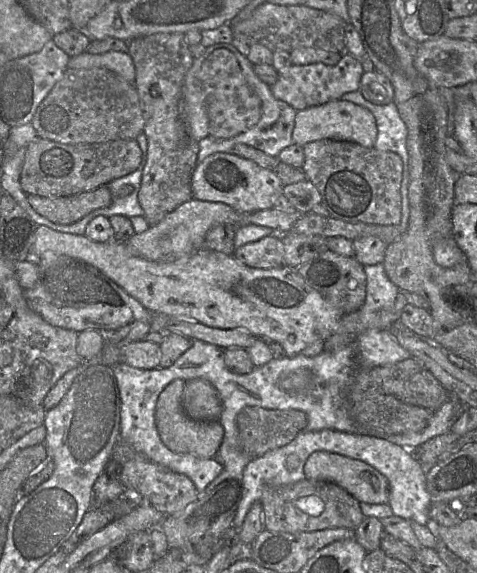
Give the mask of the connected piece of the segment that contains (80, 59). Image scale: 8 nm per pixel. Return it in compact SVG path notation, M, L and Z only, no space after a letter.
M108 51L103 54L84 52L71 57L67 66L68 69L106 68L132 83L136 78L134 62L128 52Z

